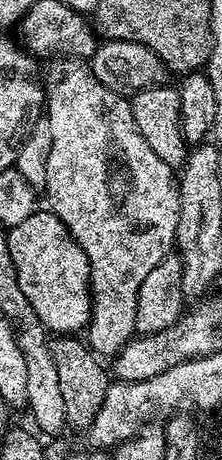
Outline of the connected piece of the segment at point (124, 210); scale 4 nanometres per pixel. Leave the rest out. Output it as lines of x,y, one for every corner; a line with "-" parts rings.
58,56
50,64
44,70
44,114
52,128
52,152
48,155
44,193
50,201
49,209
78,241
84,256
88,256
92,291
88,345
99,356
114,356
135,337
136,302
144,276
175,245
180,216
178,178
171,166
148,148
148,140
140,136
129,97
100,84
81,58

